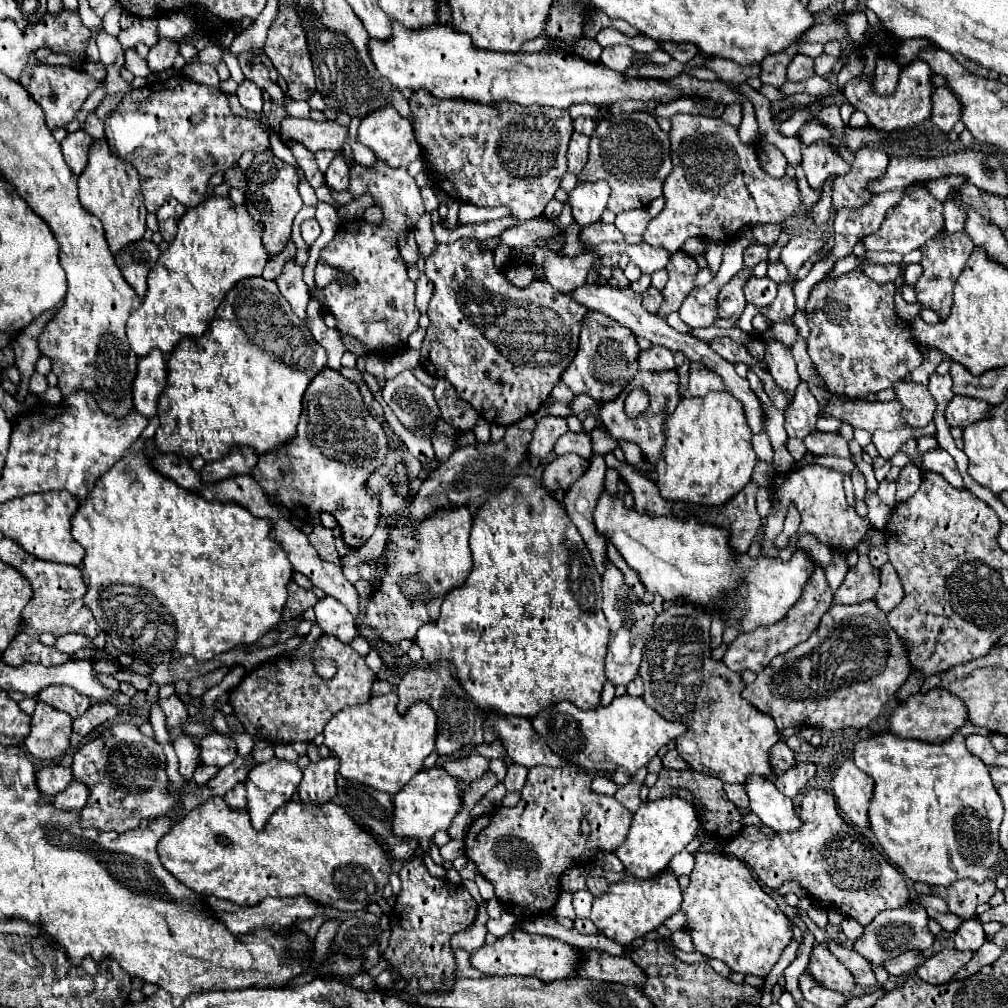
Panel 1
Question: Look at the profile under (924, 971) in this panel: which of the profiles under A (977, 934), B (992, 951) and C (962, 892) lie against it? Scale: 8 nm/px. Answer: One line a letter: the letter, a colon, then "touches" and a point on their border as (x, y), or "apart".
A: touches (964, 950)
B: touches (963, 966)
C: apart

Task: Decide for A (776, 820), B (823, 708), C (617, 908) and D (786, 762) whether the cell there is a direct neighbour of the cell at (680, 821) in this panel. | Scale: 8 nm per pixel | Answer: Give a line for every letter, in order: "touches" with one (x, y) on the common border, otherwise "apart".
A: apart
B: apart
C: touches (646, 878)
D: apart

